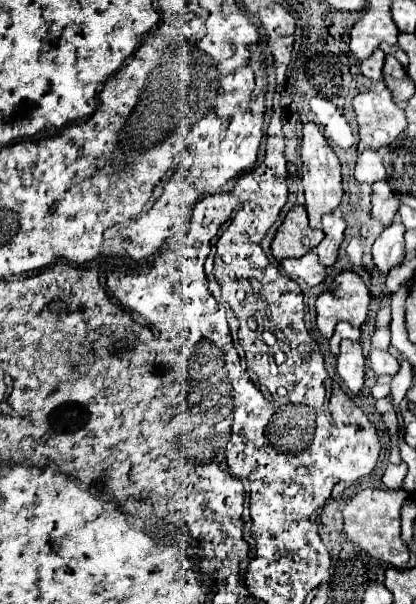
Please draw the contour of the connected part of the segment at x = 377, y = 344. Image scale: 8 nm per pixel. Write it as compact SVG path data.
M378 328L372 336L372 348L388 350L388 346L390 346L390 330L388 328Z

